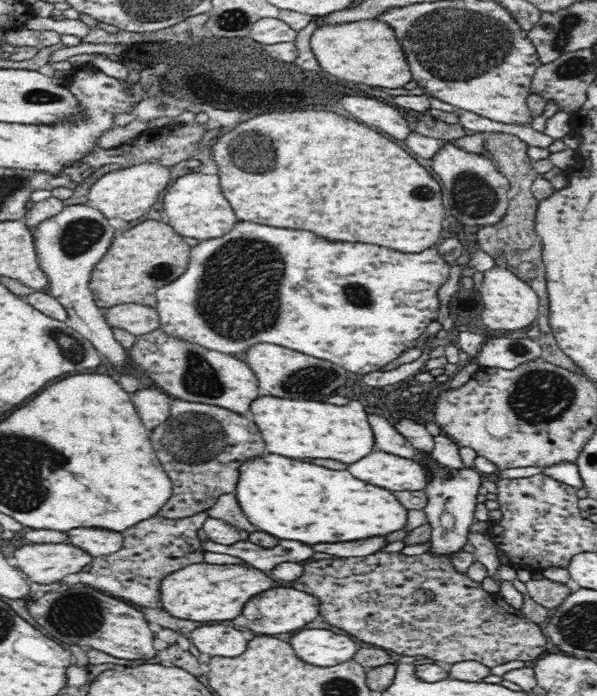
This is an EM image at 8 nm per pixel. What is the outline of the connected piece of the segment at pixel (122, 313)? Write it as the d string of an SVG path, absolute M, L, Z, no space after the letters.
M121 304L108 308L105 319L110 328L121 328L138 338L158 329L158 315L154 307L140 304Z

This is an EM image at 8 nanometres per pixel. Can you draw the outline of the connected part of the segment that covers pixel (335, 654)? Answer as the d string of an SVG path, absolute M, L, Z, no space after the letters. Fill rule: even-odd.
M300 629L288 642L298 659L316 667L349 661L361 646L348 634L335 634L325 629Z

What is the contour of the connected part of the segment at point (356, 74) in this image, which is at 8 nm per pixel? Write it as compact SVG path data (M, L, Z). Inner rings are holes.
M372 19L341 25L318 27L310 36L312 52L326 74L334 82L350 80L380 86L380 88L402 88L412 80L406 56L400 42L394 36L394 29L382 20Z

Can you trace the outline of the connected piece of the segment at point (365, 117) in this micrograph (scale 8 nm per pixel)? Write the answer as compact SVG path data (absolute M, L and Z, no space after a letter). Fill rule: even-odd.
M346 95L340 100L342 108L352 114L356 122L362 122L366 126L374 126L382 132L386 132L398 141L406 141L412 134L407 120L400 115L397 107L386 105L380 99Z

